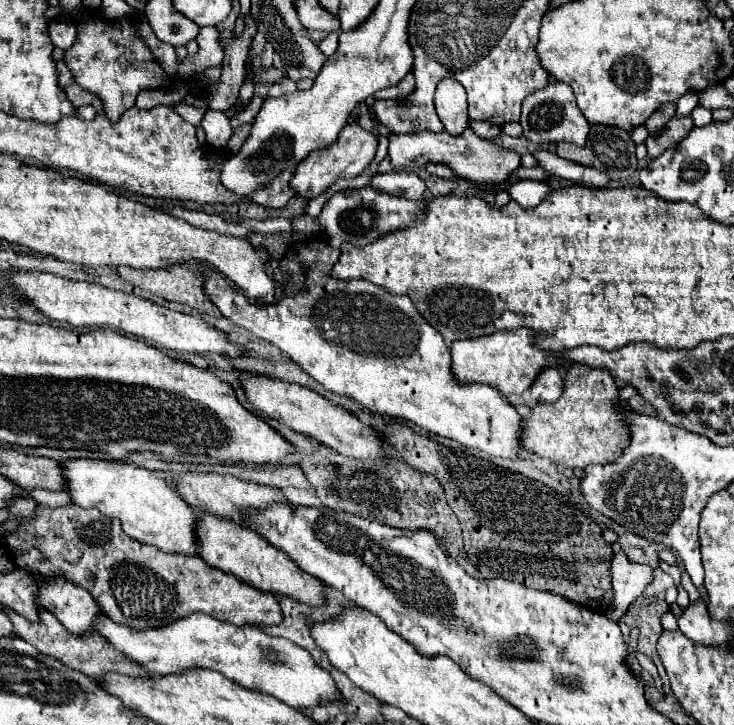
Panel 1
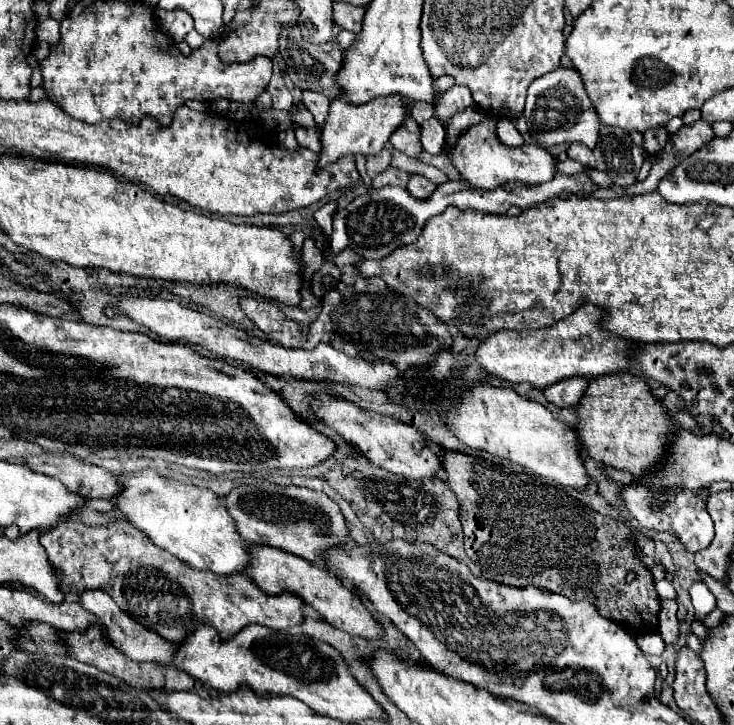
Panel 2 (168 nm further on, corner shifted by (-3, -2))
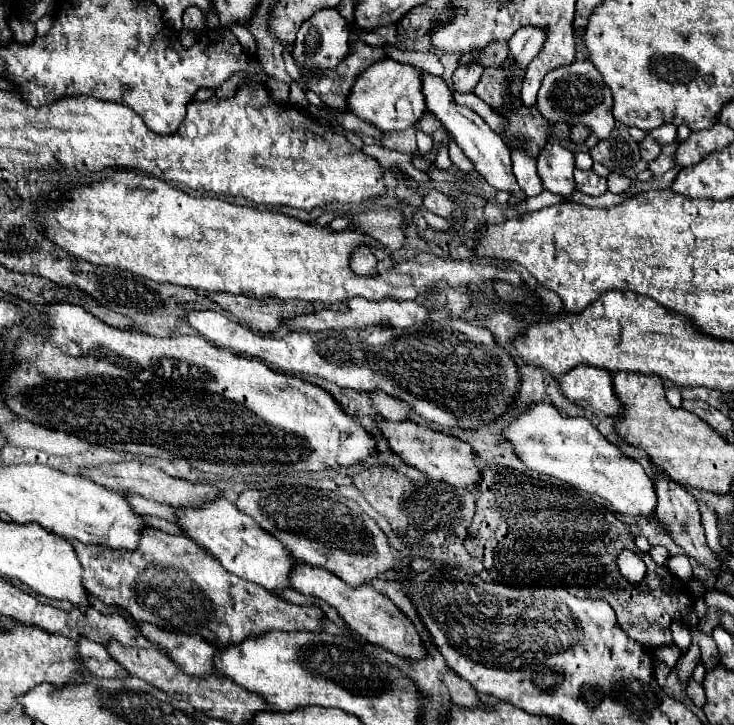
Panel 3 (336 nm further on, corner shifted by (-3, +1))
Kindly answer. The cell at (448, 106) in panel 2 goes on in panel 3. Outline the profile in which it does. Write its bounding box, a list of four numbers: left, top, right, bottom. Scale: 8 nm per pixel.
[453,64,483,94]

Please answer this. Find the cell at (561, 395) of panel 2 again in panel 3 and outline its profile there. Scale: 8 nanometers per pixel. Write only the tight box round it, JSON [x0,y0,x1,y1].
[557,366,619,416]

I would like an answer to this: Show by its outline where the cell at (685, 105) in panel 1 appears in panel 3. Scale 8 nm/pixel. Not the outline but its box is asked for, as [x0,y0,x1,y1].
[649,124,677,146]

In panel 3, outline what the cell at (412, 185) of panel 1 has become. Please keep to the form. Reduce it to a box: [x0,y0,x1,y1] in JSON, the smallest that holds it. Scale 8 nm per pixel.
[423,190,453,218]

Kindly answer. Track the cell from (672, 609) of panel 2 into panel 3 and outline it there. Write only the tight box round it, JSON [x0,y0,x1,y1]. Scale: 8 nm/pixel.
[671,620,691,652]

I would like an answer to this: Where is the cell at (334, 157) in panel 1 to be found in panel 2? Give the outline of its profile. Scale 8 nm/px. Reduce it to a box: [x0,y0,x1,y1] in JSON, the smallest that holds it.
[319,95,407,169]

